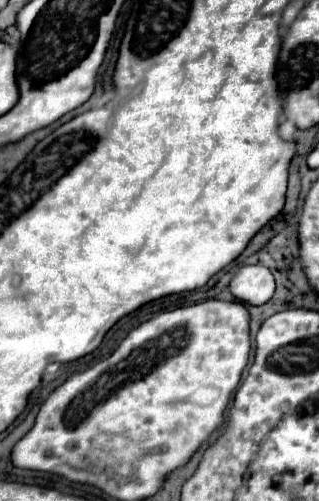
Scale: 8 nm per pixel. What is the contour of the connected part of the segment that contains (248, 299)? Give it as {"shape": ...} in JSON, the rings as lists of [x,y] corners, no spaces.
{"shape":[[[245,265],[231,279],[229,289],[233,297],[247,305],[263,305],[275,293],[275,279],[263,265]]]}

